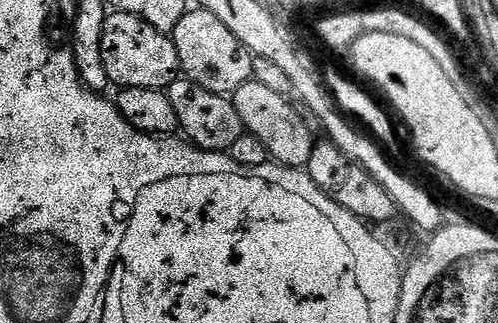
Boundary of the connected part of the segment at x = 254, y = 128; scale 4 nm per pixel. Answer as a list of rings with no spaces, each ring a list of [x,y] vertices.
[[[254,81],[241,85],[233,93],[237,117],[241,117],[246,134],[257,137],[257,141],[265,145],[268,156],[279,166],[303,169],[306,168],[317,139],[311,136],[311,127],[306,123],[308,120],[301,114],[300,108],[294,102],[291,104],[291,101],[288,96],[273,93],[273,89]]]

